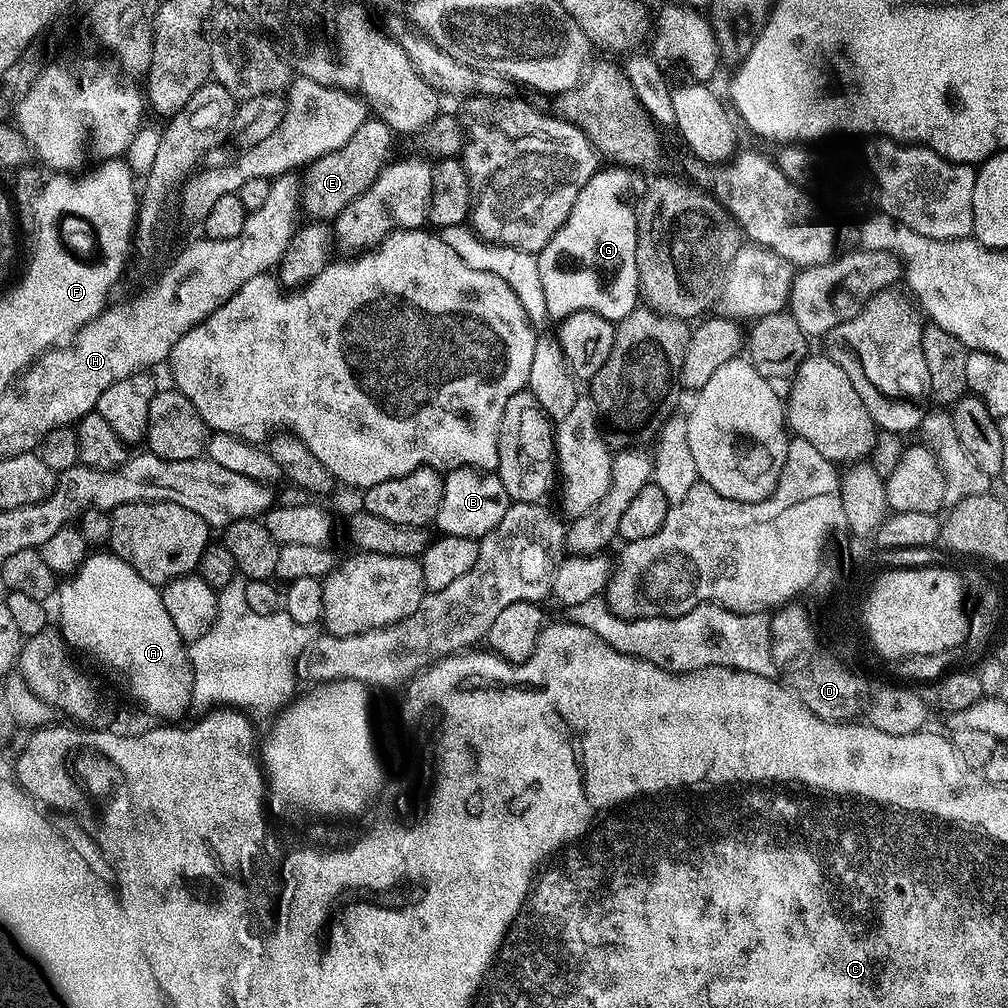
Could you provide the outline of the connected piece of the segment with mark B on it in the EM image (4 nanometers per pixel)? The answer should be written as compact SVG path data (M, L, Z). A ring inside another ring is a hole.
M453 468L444 476L444 489L442 490L442 502L438 506L435 527L440 527L439 531L446 536L461 536L462 538L477 538L486 535L498 522L502 522L502 514L506 514L509 506L506 486L502 486L499 475L492 470L477 470L475 468Z

